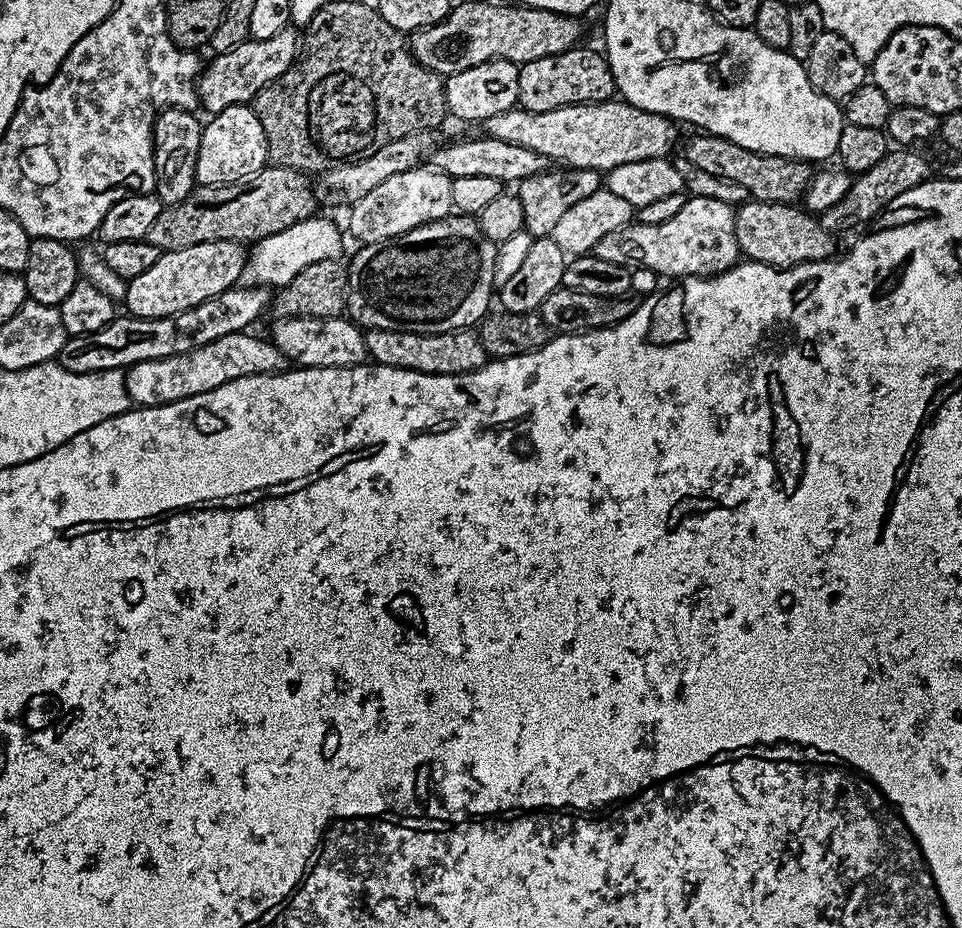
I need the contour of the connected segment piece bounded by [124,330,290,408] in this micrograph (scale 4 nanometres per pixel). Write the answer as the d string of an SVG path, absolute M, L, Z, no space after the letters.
M248 330L226 334L222 338L214 338L214 342L206 342L206 346L198 346L198 350L193 352L174 354L170 358L133 364L124 372L129 401L141 408L156 408L159 404L173 404L175 400L190 398L194 394L206 394L226 382L234 382L234 378L285 371L290 364L289 357L284 356L282 350L278 350L278 346L272 344L271 339L264 337L263 340L260 336L251 336L252 334Z

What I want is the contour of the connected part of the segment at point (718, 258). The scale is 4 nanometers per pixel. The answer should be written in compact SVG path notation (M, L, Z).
M689 195L674 218L657 224L633 222L614 234L606 234L606 238L598 242L594 255L610 262L649 268L660 278L716 276L734 267L742 256L736 237L736 208L718 202L718 198Z

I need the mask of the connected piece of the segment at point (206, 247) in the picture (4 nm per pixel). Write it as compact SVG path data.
M237 240L202 242L198 246L186 246L182 250L161 252L158 262L127 281L123 307L138 318L166 318L190 310L206 298L214 298L233 287L243 277L244 264L248 260L245 245Z

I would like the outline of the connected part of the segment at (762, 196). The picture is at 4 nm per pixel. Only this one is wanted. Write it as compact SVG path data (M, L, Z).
M696 135L700 136L689 138L688 145L682 152L683 159L694 162L694 166L698 166L698 170L706 170L706 174L738 182L738 186L742 186L742 190L753 200L767 204L792 204L803 197L814 179L811 163L790 156L763 156L760 152L746 150L738 146L738 142L730 142L721 136Z

